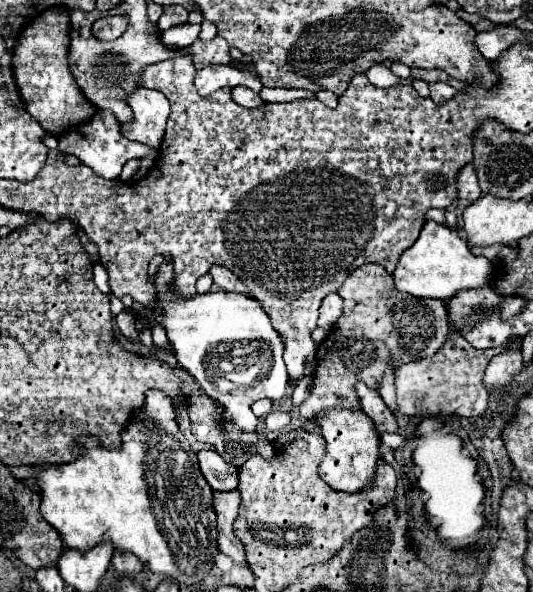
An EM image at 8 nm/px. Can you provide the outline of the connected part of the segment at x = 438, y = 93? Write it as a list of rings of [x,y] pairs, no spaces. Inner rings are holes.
[[[434,82],[430,84],[430,98],[436,102],[436,104],[444,104],[448,102],[450,98],[456,96],[456,90],[444,82]]]

